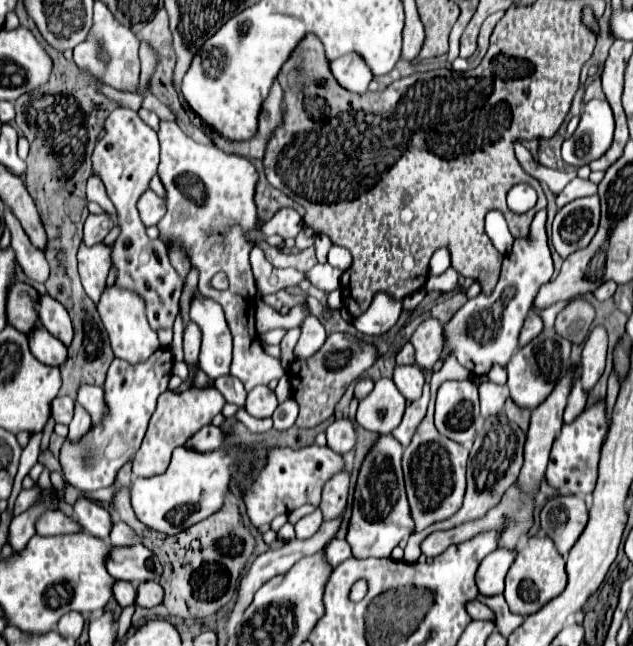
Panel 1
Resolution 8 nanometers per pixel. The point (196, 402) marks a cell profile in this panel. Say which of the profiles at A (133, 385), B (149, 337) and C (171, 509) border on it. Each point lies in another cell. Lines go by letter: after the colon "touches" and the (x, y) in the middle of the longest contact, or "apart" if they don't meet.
A: touches (148, 423)
B: apart
C: touches (167, 466)

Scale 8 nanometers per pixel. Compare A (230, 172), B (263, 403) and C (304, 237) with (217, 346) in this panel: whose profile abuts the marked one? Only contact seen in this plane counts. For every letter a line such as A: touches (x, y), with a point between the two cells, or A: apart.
A: touches (226, 322)
B: apart
C: apart

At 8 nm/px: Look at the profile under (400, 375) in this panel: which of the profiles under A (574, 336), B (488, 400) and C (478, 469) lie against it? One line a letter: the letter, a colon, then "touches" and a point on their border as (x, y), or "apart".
A: apart
B: apart
C: apart

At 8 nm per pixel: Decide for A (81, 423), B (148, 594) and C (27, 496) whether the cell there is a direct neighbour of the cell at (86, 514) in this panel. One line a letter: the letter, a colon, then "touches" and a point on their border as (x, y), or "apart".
A: apart
B: apart
C: apart

